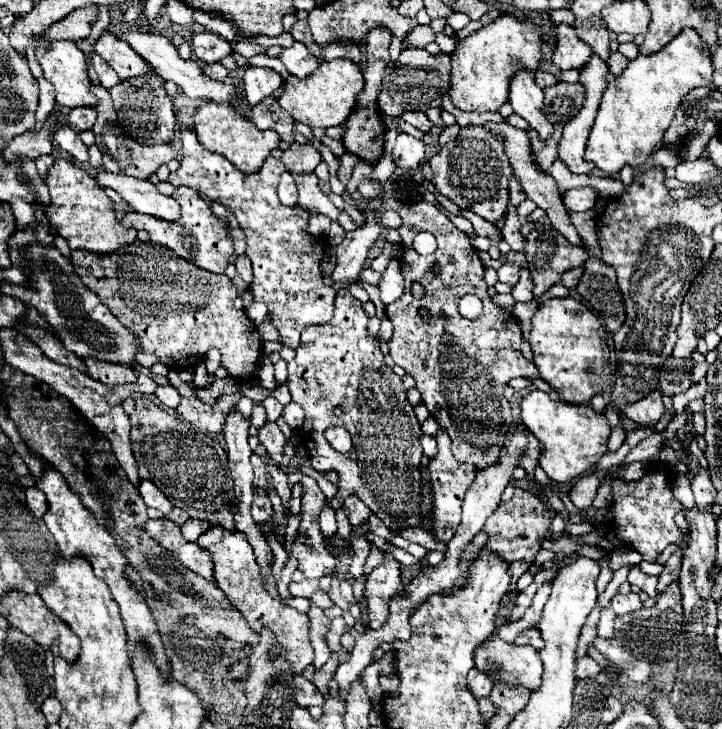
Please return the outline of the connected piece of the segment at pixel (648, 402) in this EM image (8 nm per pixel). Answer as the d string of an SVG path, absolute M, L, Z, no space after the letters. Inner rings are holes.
M658 390L650 392L646 398L634 404L628 404L622 410L622 416L630 418L636 424L656 424L662 414L664 414L664 404L662 404L662 396Z

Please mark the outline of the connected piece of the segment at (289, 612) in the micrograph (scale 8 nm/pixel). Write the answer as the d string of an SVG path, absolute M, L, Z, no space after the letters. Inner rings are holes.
M210 526L200 538L198 544L202 548L206 548L212 554L212 562L214 562L214 578L218 582L218 586L226 592L226 596L230 596L232 604L242 612L242 616L248 620L248 624L260 632L262 626L270 628L276 638L278 638L278 646L284 648L284 658L292 664L294 672L302 672L308 664L312 664L314 660L314 650L310 646L310 638L308 638L308 628L310 628L310 620L306 614L278 602L276 598L272 598L260 578L260 568L256 564L254 558L254 550L248 544L248 540L244 538L242 532L238 530L226 530L222 526Z

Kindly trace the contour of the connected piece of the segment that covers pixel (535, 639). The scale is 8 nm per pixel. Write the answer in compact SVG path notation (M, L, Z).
M528 628L528 630L524 630L522 634L518 634L518 636L516 636L516 644L530 644L530 646L534 646L536 650L544 648L544 640L542 640L538 628Z

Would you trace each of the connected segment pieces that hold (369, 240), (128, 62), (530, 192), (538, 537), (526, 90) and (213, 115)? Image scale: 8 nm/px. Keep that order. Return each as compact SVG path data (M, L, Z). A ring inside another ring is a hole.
M372 202L366 212L366 224L362 228L346 232L342 244L336 246L338 264L330 276L336 286L350 286L352 282L356 282L358 274L362 272L362 266L368 258L368 250L380 236L380 226L376 222L378 208L380 202Z
M104 30L94 42L94 52L100 54L118 72L120 80L148 74L148 64L126 42L116 40L110 30Z
M486 122L484 128L504 138L504 152L506 152L506 156L508 156L508 160L510 160L510 166L512 166L512 172L514 172L514 176L518 178L518 182L522 184L526 196L528 196L532 202L536 202L536 206L540 206L540 208L546 210L546 214L548 214L552 226L554 226L570 244L574 244L574 246L578 246L578 248L584 248L584 250L588 252L588 248L582 244L582 238L578 236L578 232L576 232L576 228L574 228L574 224L572 224L572 220L570 220L568 210L566 210L564 204L562 204L562 198L560 198L556 180L554 180L550 174L542 172L540 166L536 164L534 152L532 152L532 144L530 144L530 138L528 138L528 132L526 132L526 130L520 130L520 128L514 128L514 126L510 126L508 122L500 122L500 124L496 124L496 122Z
M516 488L514 498L510 498L508 502L500 502L496 512L490 516L490 520L486 520L484 530L488 532L488 542L484 546L484 550L498 554L504 562L516 562L516 560L524 560L528 564L534 564L536 554L542 550L542 538L546 538L548 528L550 528L550 512L546 508L546 504L532 494L530 490L524 488Z
M520 68L510 82L510 104L518 116L522 116L538 134L542 140L546 140L548 134L552 134L552 124L542 114L542 88L534 82L534 70Z
M202 104L194 114L194 132L204 148L226 156L232 164L236 164L236 168L240 168L240 172L248 174L258 172L270 152L280 146L280 136L276 136L276 132L258 130L242 116L236 116L232 108L224 108L224 104Z

